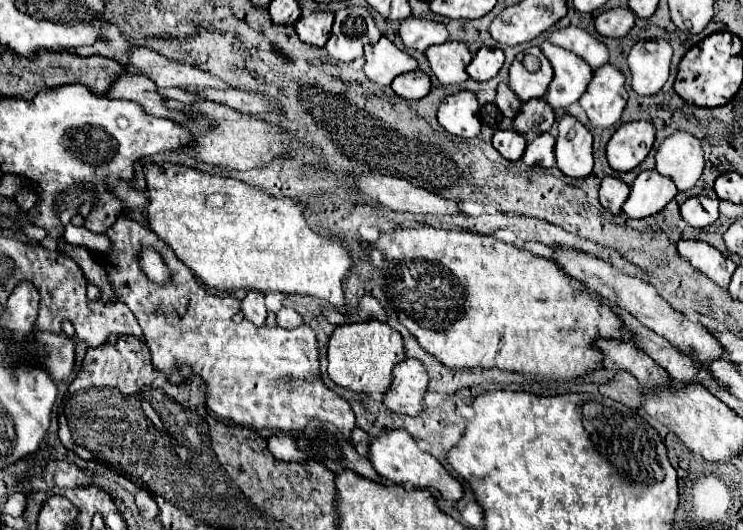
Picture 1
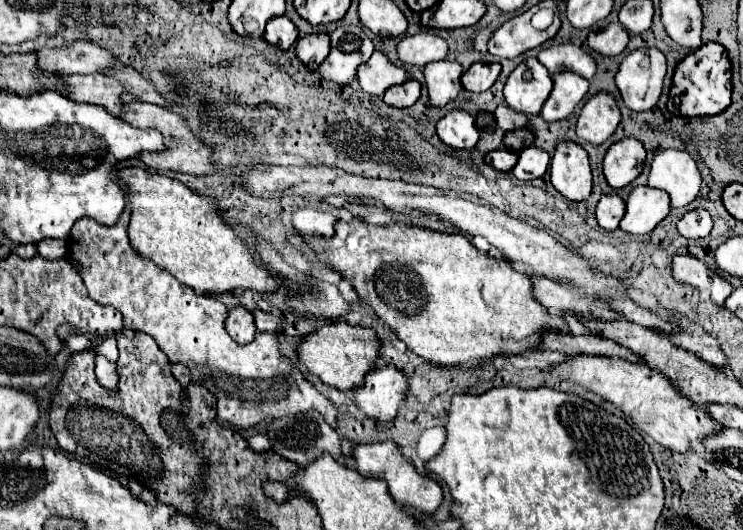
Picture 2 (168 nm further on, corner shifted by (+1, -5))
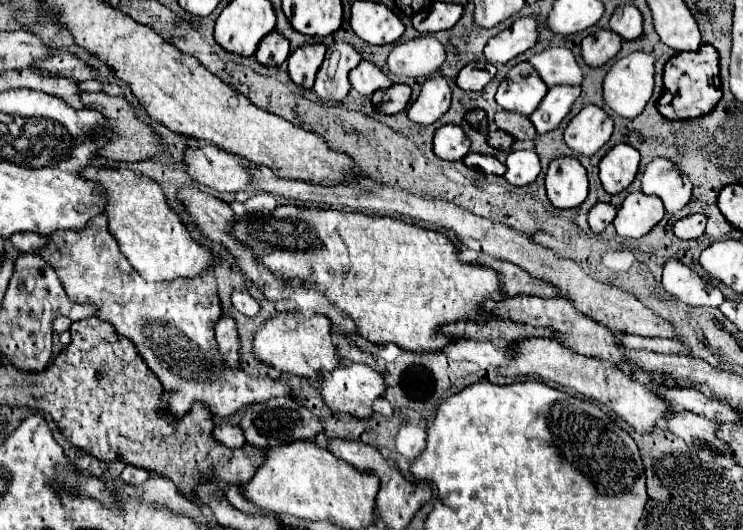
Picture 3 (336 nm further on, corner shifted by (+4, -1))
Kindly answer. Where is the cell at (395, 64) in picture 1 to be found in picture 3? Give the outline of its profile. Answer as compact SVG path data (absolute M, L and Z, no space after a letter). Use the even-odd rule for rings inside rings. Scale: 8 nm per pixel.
M363 60L357 68L353 68L349 74L349 80L351 80L351 86L361 96L371 96L375 90L389 88L393 84L389 76L369 60Z

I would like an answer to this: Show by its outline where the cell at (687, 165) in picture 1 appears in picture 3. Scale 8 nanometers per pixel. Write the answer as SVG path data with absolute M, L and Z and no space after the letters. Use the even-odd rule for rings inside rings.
M655 158L643 172L641 190L645 194L655 194L663 200L665 212L677 212L691 200L689 178L669 160Z

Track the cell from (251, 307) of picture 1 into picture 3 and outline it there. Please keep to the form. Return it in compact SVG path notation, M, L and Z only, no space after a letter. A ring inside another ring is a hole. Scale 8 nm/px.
M221 316L219 322L215 324L215 338L219 344L219 350L223 358L229 362L229 366L237 366L239 360L239 332L237 332L237 322L231 316Z

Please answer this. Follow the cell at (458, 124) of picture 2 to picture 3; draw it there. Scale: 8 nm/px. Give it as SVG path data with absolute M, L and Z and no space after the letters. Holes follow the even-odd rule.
M445 124L435 130L433 150L443 160L461 160L469 152L469 138L461 126Z

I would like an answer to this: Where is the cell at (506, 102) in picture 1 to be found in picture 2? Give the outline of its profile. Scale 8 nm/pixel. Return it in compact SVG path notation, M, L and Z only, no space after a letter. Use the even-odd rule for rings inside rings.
M500 104L496 108L496 122L502 130L510 132L510 130L520 130L520 128L526 128L528 126L528 116L526 114L520 114L512 108L508 108L506 104Z

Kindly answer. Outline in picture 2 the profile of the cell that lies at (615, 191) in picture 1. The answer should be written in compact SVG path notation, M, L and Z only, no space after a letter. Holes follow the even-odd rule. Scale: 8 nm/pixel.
M616 194L612 196L602 196L600 202L598 202L598 208L596 208L596 220L598 220L598 226L612 232L618 228L620 220L624 216L624 202L622 198L618 198Z

